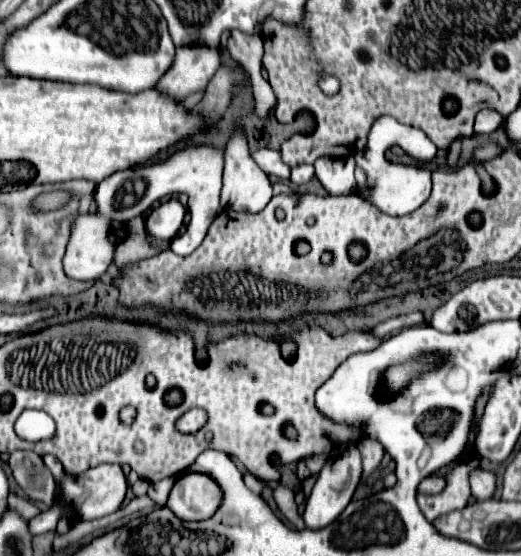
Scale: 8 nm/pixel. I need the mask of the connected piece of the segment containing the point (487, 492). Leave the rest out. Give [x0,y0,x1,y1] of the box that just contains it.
[470,470,496,502]

